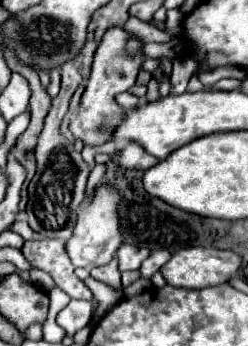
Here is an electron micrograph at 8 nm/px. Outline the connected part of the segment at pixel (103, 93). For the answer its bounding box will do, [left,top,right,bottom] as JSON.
[70,28,144,146]

